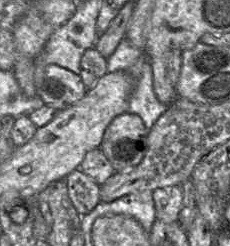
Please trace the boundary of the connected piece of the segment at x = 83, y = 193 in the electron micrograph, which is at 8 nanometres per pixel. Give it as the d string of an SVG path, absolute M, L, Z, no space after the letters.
M79 168L66 177L66 184L69 197L81 216L90 213L100 203L100 185Z

